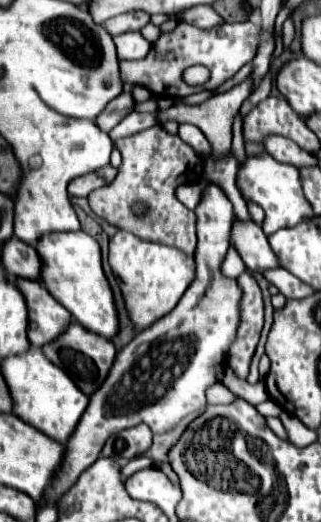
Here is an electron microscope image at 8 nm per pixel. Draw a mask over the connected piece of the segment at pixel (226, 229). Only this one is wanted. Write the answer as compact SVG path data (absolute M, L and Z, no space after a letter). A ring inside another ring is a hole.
M211 184L205 188L205 200L201 200L195 212L199 238L195 248L195 280L187 288L185 298L167 316L139 332L117 354L105 384L91 396L77 430L67 442L65 468L61 468L61 480L53 484L53 496L77 482L77 476L99 458L101 444L113 432L147 424L153 434L165 434L183 418L207 408L207 388L217 382L217 368L227 360L229 348L237 338L243 290L235 278L227 278L221 272L233 224L229 198L219 186Z

